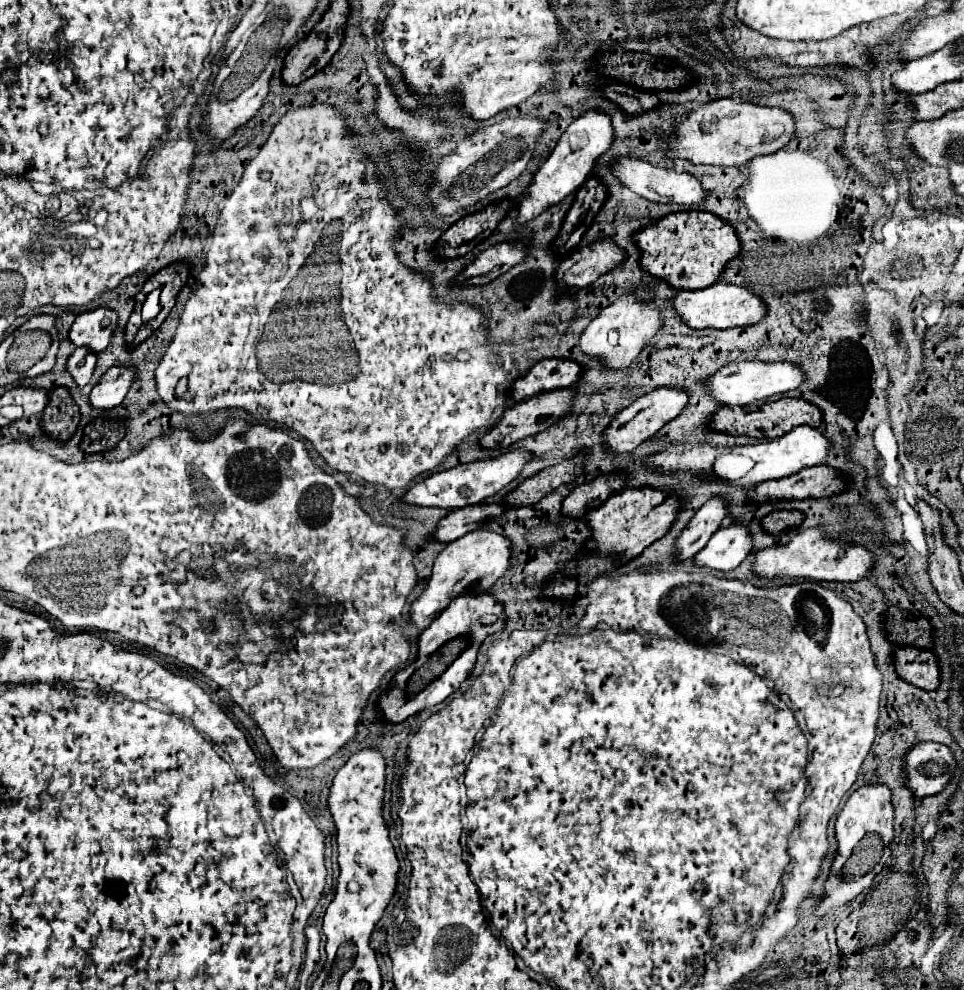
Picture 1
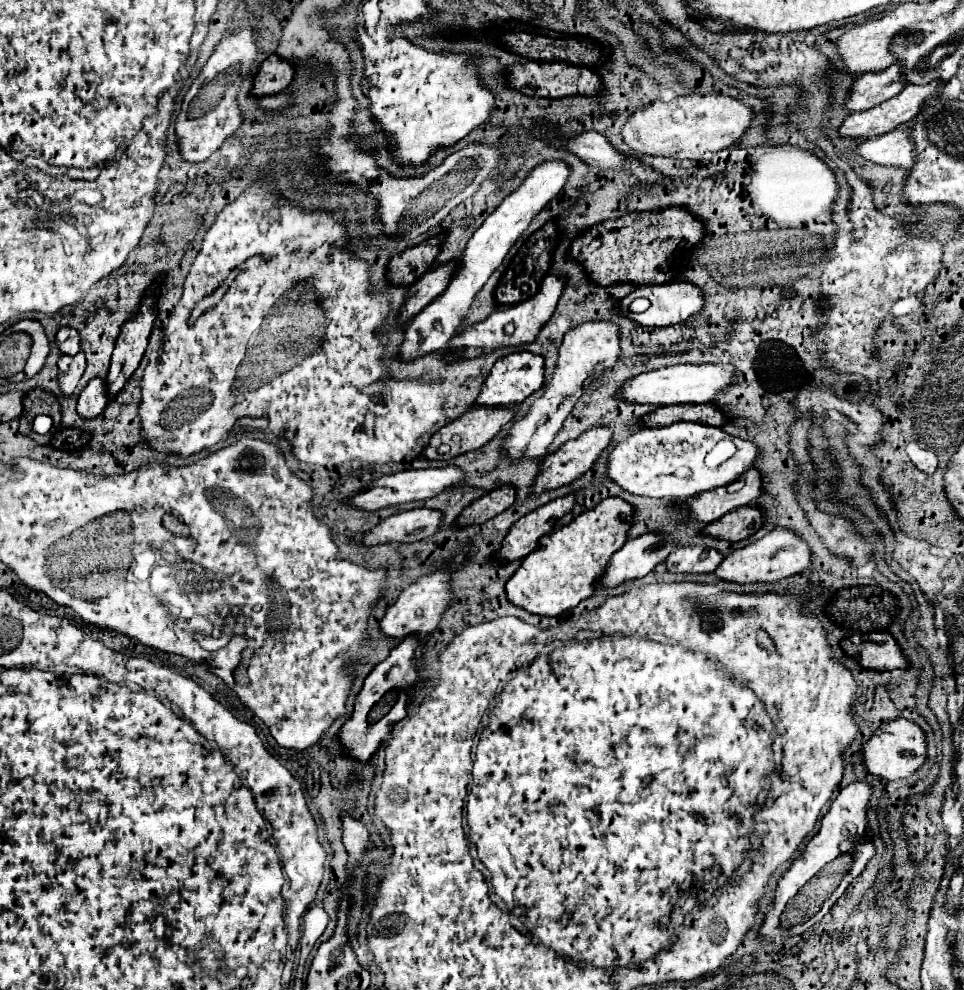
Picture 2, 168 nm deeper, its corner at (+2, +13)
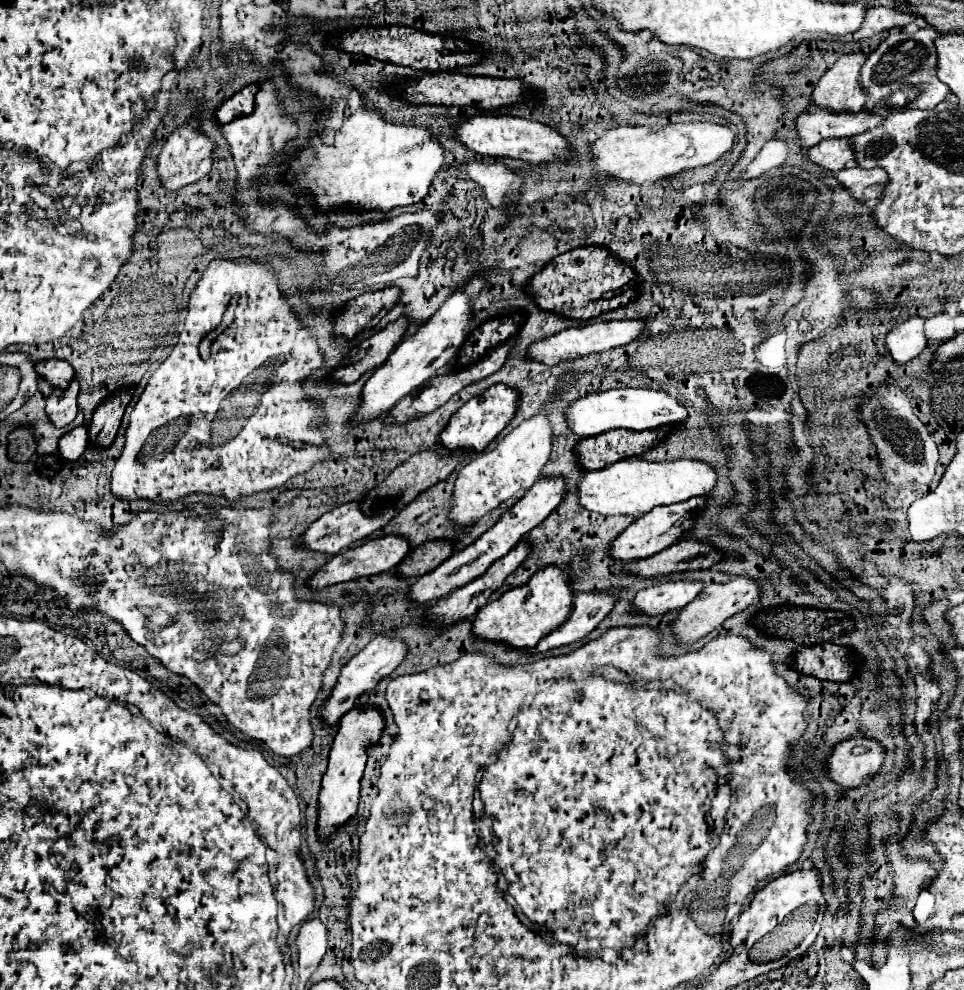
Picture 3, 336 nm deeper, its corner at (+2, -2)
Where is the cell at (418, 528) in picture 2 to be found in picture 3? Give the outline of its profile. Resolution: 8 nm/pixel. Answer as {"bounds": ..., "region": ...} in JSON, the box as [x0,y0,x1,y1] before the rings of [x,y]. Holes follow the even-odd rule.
{"bounds":[308,535,412,589],"region":[[[382,535],[378,539],[370,539],[370,541],[354,547],[354,549],[346,549],[346,551],[340,551],[338,555],[334,555],[320,571],[314,573],[314,577],[308,583],[312,589],[320,589],[326,585],[352,581],[352,579],[360,579],[366,575],[396,569],[400,565],[400,561],[404,561],[404,557],[408,555],[408,549],[412,549],[412,547],[408,543],[408,537],[404,537],[404,535]]]}

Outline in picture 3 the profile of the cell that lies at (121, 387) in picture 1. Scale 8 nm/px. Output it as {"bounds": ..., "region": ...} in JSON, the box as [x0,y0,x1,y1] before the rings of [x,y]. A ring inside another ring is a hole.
{"bounds":[60,425,88,461],"region":[[[88,425],[74,427],[60,439],[60,455],[66,461],[76,461],[88,447]]]}

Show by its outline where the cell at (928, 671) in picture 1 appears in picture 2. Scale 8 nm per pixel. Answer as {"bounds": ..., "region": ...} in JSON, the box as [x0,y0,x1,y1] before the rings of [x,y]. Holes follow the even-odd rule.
{"bounds":[840,632,908,670],"region":[[[868,632],[868,634],[848,634],[840,642],[846,656],[854,658],[866,670],[896,670],[908,668],[898,642],[888,632]]]}

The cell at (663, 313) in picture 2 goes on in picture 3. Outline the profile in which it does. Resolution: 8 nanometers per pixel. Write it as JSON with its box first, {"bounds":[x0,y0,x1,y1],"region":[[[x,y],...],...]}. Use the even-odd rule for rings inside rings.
{"bounds":[528,319,648,365],"region":[[[620,319],[620,321],[598,321],[598,323],[582,325],[582,327],[572,327],[570,331],[566,329],[566,331],[560,331],[558,335],[552,335],[550,339],[534,343],[530,347],[528,357],[540,359],[540,361],[552,365],[552,363],[558,363],[560,359],[576,359],[576,357],[582,357],[586,353],[606,351],[606,349],[612,349],[612,347],[632,343],[644,331],[646,325],[648,325],[646,319]]]}

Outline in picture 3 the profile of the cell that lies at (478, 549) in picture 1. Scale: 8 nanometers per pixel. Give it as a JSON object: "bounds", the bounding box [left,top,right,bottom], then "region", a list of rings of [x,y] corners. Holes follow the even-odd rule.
{"bounds":[320,635,408,725],"region":[[[376,635],[358,655],[354,655],[354,657],[346,663],[346,667],[342,669],[342,673],[340,673],[340,677],[338,677],[338,683],[336,683],[332,695],[326,699],[326,703],[324,703],[322,709],[320,709],[320,717],[322,717],[328,725],[336,725],[336,723],[340,721],[340,717],[354,707],[358,695],[362,695],[362,693],[368,691],[368,689],[374,689],[380,679],[388,677],[388,675],[404,661],[406,655],[408,655],[408,645],[406,645],[404,641],[392,639],[392,637],[386,637],[386,635]]]}

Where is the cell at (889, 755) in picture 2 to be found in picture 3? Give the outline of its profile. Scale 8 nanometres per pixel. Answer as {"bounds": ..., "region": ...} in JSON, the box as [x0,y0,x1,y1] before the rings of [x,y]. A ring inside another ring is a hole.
{"bounds":[828,735,884,787],"region":[[[856,735],[844,743],[838,743],[828,763],[830,779],[842,787],[860,787],[868,775],[874,779],[876,773],[880,773],[884,763],[884,747],[872,739]]]}

